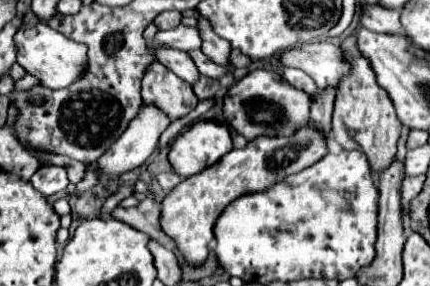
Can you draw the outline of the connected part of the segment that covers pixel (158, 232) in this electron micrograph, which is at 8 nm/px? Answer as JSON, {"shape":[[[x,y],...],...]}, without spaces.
{"shape":[[[149,189],[146,199],[140,201],[136,207],[130,207],[130,209],[116,207],[112,211],[112,217],[136,227],[138,231],[146,233],[148,237],[152,237],[154,241],[162,243],[164,247],[172,243],[172,239],[160,227],[160,205],[156,205],[152,189]]]}

